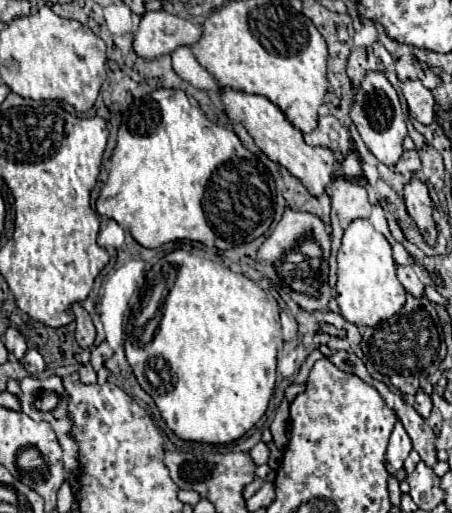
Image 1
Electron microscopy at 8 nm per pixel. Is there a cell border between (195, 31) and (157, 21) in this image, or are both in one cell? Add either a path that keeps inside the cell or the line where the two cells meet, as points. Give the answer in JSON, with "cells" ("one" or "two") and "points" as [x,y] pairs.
{"cells":"one","points":[[160,18]]}

